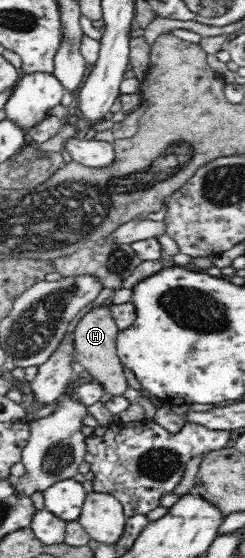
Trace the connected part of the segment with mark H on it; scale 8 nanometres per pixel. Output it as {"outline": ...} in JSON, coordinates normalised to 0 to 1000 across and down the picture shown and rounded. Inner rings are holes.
{"outline":[[[429,543],[347,559],[331,566],[331,573],[306,581],[306,593],[294,600],[294,616],[314,625],[314,649],[388,676],[388,683],[416,688],[429,703],[465,711],[498,708],[522,695],[518,683],[502,674],[502,652],[473,625],[486,599],[490,593],[469,582],[445,543]]]}

